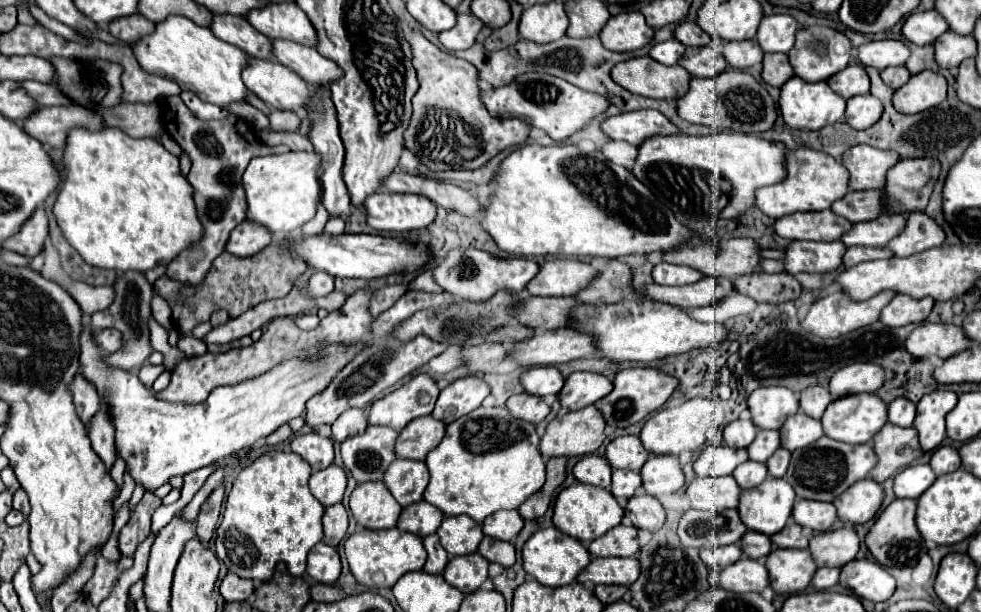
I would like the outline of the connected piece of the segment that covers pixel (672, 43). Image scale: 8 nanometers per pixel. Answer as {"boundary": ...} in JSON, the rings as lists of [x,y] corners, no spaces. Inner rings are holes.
{"boundary":[[[667,40],[667,42],[655,44],[651,48],[649,56],[665,66],[675,66],[679,62],[679,58],[683,56],[683,52],[685,52],[685,46],[679,40]]]}

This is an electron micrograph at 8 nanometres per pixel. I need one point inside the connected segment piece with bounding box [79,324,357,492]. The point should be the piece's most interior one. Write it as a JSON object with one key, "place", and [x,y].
{"place":[158,440]}

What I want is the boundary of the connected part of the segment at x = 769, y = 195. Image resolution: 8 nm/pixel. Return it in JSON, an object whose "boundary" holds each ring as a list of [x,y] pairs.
{"boundary":[[[797,148],[789,150],[785,156],[785,170],[787,176],[783,182],[773,186],[757,188],[755,192],[755,206],[767,214],[769,218],[793,214],[793,212],[811,212],[811,210],[827,210],[835,200],[847,194],[847,180],[849,172],[843,164],[839,164],[833,156],[825,152],[817,152],[811,148]]]}

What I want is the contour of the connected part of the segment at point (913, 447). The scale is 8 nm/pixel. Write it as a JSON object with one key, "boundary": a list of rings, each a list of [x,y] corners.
{"boundary":[[[885,424],[873,438],[873,448],[879,462],[869,474],[869,478],[879,484],[913,464],[923,454],[917,430],[913,426],[901,428],[895,424]]]}

